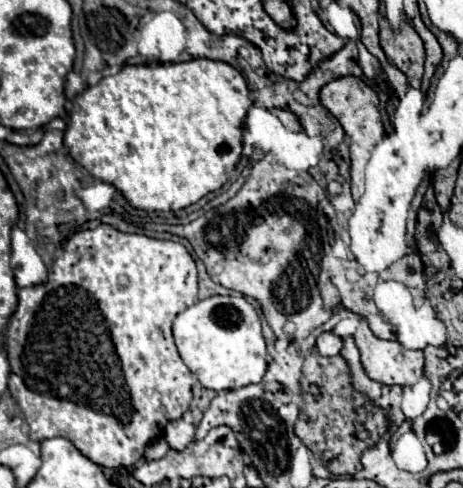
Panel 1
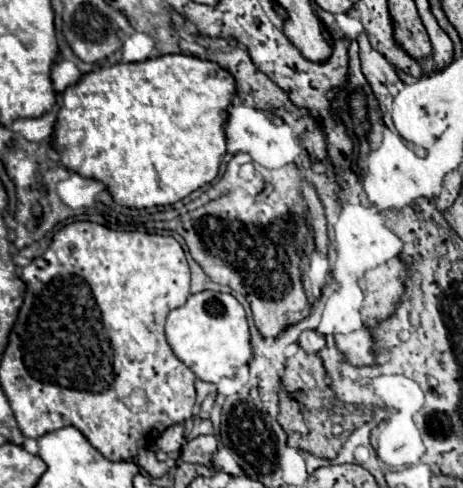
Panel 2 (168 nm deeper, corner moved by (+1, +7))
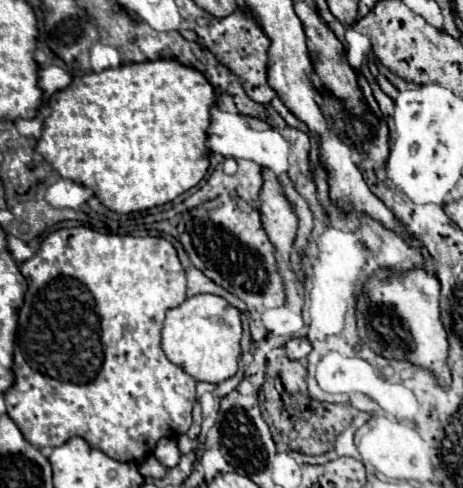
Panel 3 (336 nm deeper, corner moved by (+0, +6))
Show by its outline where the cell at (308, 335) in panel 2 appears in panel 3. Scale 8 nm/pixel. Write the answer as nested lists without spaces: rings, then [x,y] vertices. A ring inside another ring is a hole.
[[[290,339],[284,345],[284,353],[288,359],[304,359],[312,351],[312,345],[306,339]]]

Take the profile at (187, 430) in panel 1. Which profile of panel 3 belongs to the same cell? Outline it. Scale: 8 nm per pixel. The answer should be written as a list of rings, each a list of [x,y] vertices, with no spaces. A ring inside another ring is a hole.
[[[164,437],[162,441],[158,441],[158,445],[156,445],[153,455],[162,463],[162,465],[164,465],[164,467],[166,467],[166,469],[176,467],[178,461],[180,461],[178,445],[176,445],[176,441],[170,439],[170,437]]]

